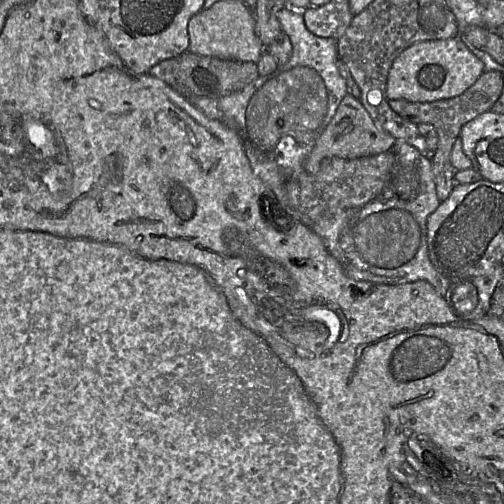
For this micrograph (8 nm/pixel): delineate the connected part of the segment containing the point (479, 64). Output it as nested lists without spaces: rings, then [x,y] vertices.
[[[459,36],[425,40],[412,44],[393,61],[386,83],[389,100],[430,102],[457,96],[468,89],[485,72],[483,62],[475,56]]]

